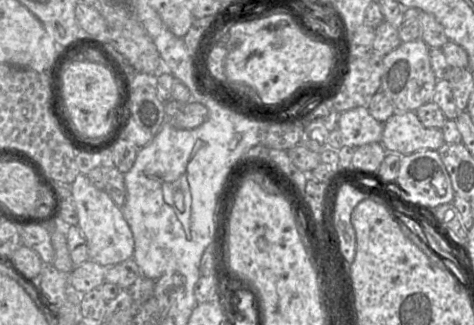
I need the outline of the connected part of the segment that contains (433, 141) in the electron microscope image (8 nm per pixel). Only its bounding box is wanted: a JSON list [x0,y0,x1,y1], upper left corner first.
[381,111,444,155]

